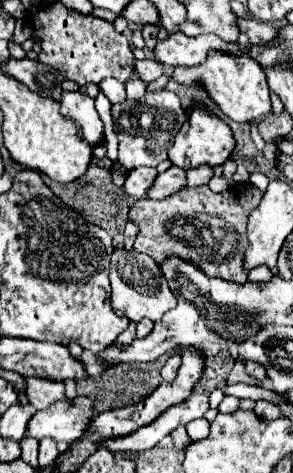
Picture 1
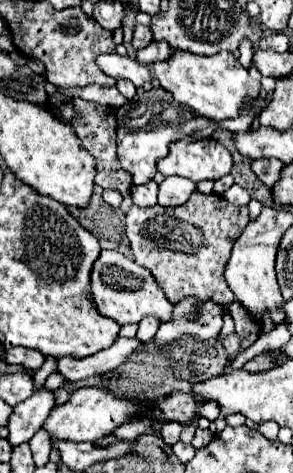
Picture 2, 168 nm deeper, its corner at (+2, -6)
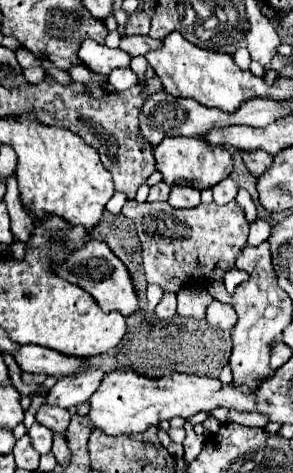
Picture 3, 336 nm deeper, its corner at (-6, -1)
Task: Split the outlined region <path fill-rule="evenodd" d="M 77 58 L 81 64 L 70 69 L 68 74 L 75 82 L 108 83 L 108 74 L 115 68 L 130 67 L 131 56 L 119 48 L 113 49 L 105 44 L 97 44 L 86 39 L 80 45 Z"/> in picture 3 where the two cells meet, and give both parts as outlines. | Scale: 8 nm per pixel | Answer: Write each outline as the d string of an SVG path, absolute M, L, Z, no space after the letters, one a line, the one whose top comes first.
M86 39L80 45L77 58L90 72L108 76L115 68L130 67L131 56L119 48L113 49L105 44L97 44L93 39Z
M84 64L74 66L74 68L67 71L75 82L98 82L98 84L107 84L108 76L102 76L101 74L94 74L90 72Z

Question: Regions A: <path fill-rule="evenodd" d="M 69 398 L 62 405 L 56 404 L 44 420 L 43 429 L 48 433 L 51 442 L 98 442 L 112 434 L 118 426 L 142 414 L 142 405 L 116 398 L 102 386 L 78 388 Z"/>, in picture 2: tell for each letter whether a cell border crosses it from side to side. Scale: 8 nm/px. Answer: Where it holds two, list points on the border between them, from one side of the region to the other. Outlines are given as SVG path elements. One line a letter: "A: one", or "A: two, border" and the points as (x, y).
A: one

